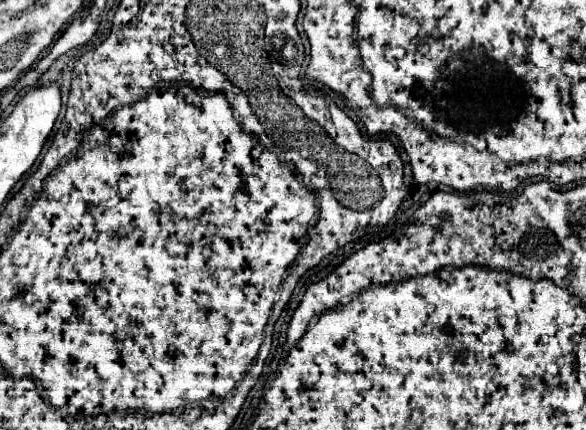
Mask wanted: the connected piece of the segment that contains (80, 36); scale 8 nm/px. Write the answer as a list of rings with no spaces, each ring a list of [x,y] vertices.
[[[87,20],[87,22],[71,22],[65,28],[65,32],[61,34],[61,38],[55,42],[53,48],[65,50],[65,52],[67,50],[73,50],[73,48],[89,42],[91,36],[95,34],[95,30],[97,30],[97,22],[93,22],[93,20]]]

